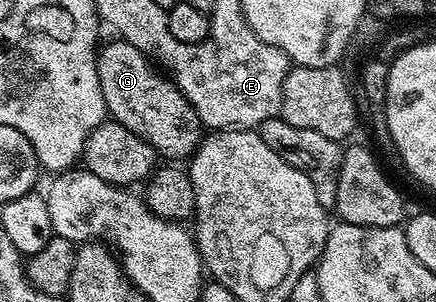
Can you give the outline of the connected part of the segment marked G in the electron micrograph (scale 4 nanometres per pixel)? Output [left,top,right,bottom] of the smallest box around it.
[95,39,205,158]

